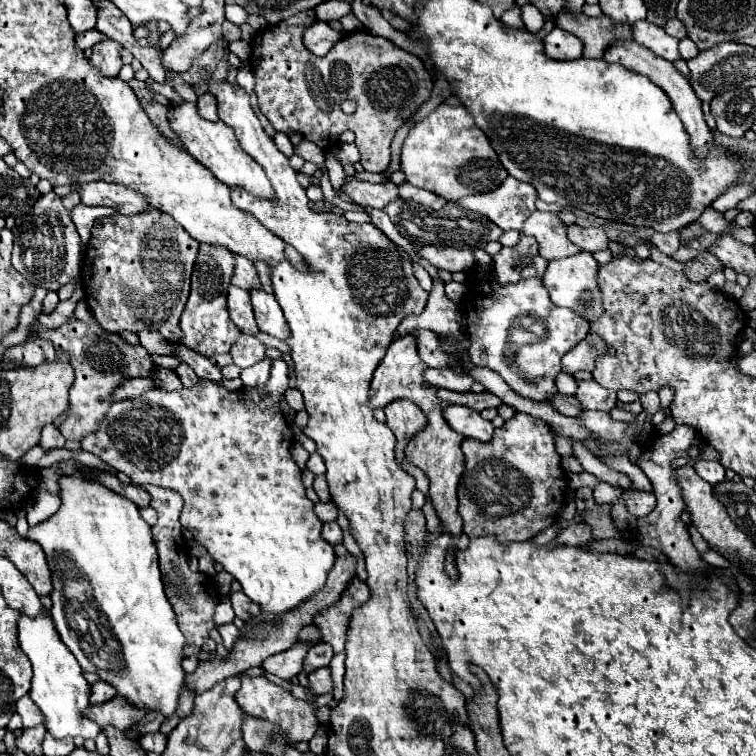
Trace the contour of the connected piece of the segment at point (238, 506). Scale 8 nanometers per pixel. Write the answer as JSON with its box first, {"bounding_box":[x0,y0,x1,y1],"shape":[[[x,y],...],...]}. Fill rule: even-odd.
{"bounding_box":[80,358,336,613],"shape":[[[280,358],[272,361],[271,368],[270,379],[266,381],[266,385],[260,385],[260,387],[242,387],[238,391],[226,391],[216,381],[198,379],[198,383],[194,387],[190,387],[190,389],[184,387],[184,389],[176,389],[176,391],[166,391],[162,387],[154,387],[154,389],[144,391],[140,395],[140,399],[124,399],[124,401],[118,401],[118,403],[114,403],[108,409],[104,421],[100,423],[100,429],[94,431],[94,433],[90,433],[90,435],[86,435],[80,441],[80,445],[82,445],[84,451],[94,453],[98,459],[102,459],[104,463],[108,463],[116,471],[126,473],[132,479],[134,485],[158,485],[158,487],[172,489],[172,491],[180,493],[180,497],[184,501],[184,507],[182,507],[182,513],[180,513],[182,527],[190,529],[192,535],[194,535],[194,539],[202,547],[206,547],[206,551],[210,553],[210,557],[216,563],[220,563],[230,575],[234,575],[234,579],[240,581],[242,591],[250,599],[254,599],[256,603],[260,603],[262,611],[266,611],[266,613],[284,613],[288,609],[294,609],[298,603],[302,603],[312,593],[316,593],[316,591],[320,591],[324,587],[326,577],[328,577],[328,571],[332,569],[332,563],[334,563],[336,555],[334,555],[334,549],[328,543],[324,543],[324,539],[320,539],[322,523],[314,515],[314,503],[306,497],[304,485],[300,481],[300,469],[298,469],[298,465],[294,463],[294,459],[290,455],[290,445],[292,445],[294,435],[292,435],[290,425],[286,423],[284,413],[282,413],[282,407],[280,407],[280,399],[284,397],[284,393],[288,389],[288,365]]]}

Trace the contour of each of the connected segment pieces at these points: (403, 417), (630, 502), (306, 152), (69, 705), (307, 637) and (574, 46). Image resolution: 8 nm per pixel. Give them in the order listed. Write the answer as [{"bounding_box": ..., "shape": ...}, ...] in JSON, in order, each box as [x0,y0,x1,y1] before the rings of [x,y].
[{"bounding_box":[384,399,428,465],"shape":[[[398,399],[392,405],[384,407],[384,413],[386,413],[386,425],[396,435],[394,453],[396,453],[396,461],[400,465],[404,459],[404,449],[406,449],[408,441],[416,435],[416,431],[420,433],[428,425],[428,419],[426,419],[426,415],[422,415],[420,407],[416,407],[412,401],[404,401],[404,399]]]},{"bounding_box":[626,491,656,519],"shape":[[[634,491],[626,499],[626,507],[628,507],[630,515],[640,519],[640,517],[646,517],[656,507],[656,497],[652,491]]]},{"bounding_box":[294,139,325,170],"shape":[[[303,139],[294,149],[294,153],[300,155],[305,161],[315,163],[320,170],[325,167],[324,151],[315,143]]]},{"bounding_box":[18,611,100,739],"shape":[[[42,611],[36,617],[28,617],[22,613],[18,619],[18,641],[34,669],[30,697],[44,713],[46,729],[56,739],[78,737],[78,735],[84,739],[94,739],[100,733],[100,727],[96,727],[96,723],[92,723],[90,719],[84,719],[80,713],[84,711],[84,707],[90,705],[88,681],[84,679],[82,669],[76,663],[76,657],[68,651],[68,647],[64,647],[64,643],[60,643],[60,635],[56,635],[50,615],[46,611]]]},{"bounding_box":[298,623,322,645],"shape":[[[310,623],[308,627],[304,627],[300,633],[298,633],[298,643],[306,643],[306,645],[316,645],[322,641],[322,635],[320,635],[320,629]]]},{"bounding_box":[544,27,584,59],"shape":[[[554,27],[546,37],[544,37],[544,47],[546,47],[546,55],[552,59],[580,59],[582,57],[582,49],[584,43],[582,39],[578,39],[576,35]]]}]

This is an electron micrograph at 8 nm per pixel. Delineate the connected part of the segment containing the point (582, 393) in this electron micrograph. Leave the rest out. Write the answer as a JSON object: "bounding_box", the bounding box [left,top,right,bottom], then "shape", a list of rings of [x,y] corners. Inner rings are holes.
{"bounding_box":[576,379,618,413],"shape":[[[594,379],[590,381],[578,381],[578,393],[576,397],[580,399],[584,409],[592,409],[592,411],[604,411],[610,413],[618,399],[614,391],[608,391],[606,387],[602,387],[600,383],[596,383]]]}

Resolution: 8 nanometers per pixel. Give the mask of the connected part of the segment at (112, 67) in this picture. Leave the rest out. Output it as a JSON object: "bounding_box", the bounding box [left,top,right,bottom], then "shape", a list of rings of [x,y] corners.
{"bounding_box":[90,39,122,77],"shape":[[[104,39],[100,43],[96,43],[92,47],[92,57],[90,57],[90,63],[104,71],[106,75],[110,77],[116,77],[120,67],[122,67],[122,61],[120,61],[120,51],[122,51],[122,45],[114,39]]]}

